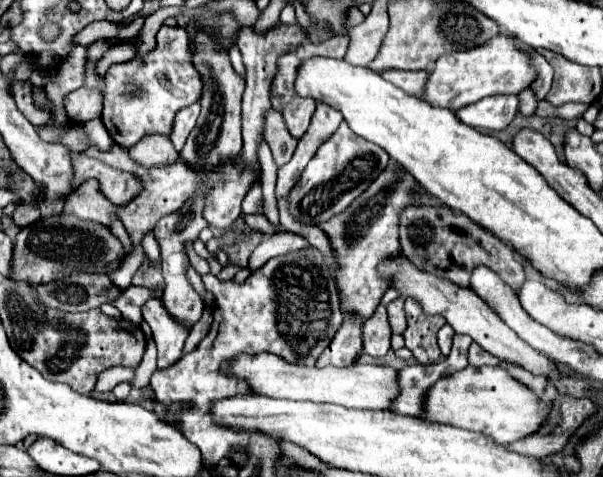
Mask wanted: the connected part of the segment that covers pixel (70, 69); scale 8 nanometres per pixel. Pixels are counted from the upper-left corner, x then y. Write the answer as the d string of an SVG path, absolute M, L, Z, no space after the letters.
M75 46L57 66L57 70L49 74L49 82L45 84L47 96L53 103L51 118L57 125L67 124L69 120L63 120L63 108L61 100L65 94L77 90L83 82L83 68L85 68L85 48Z

